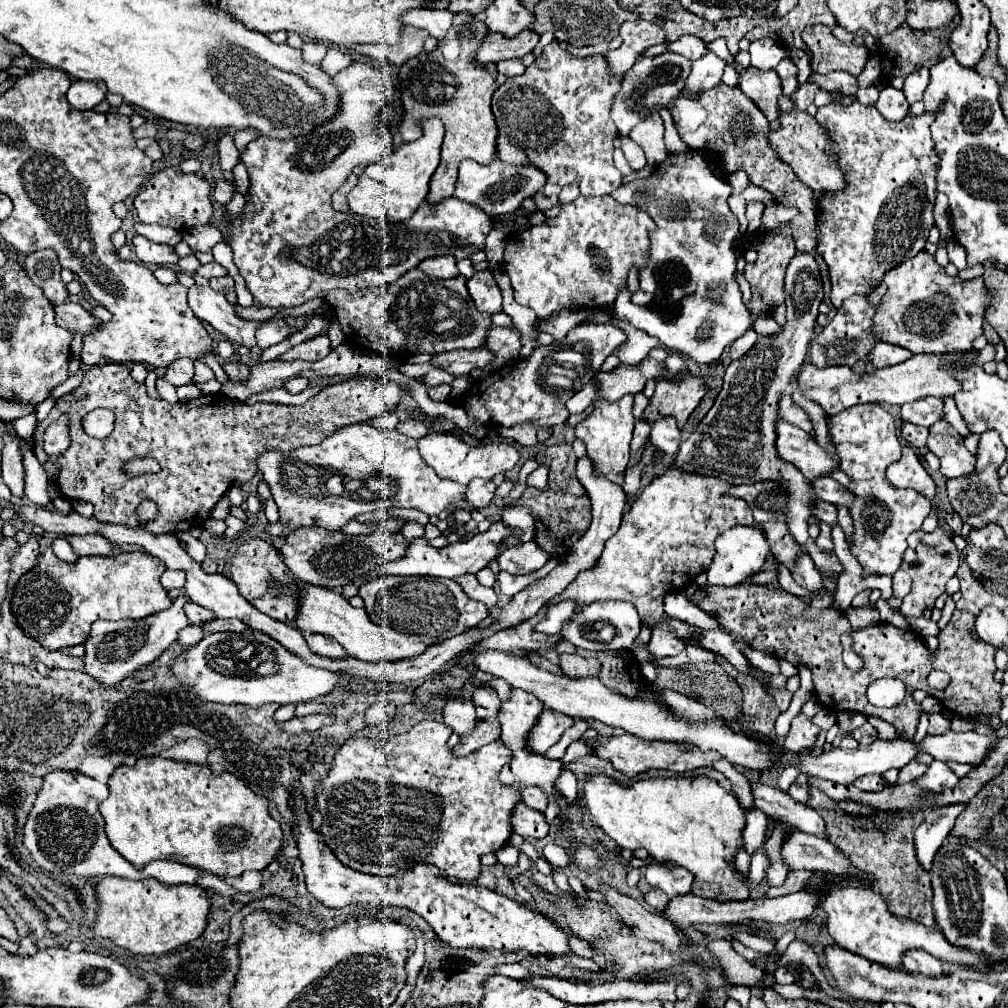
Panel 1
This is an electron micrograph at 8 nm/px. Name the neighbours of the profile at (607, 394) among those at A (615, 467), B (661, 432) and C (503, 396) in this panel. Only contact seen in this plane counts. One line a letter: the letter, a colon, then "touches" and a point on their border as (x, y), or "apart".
A: touches (612, 401)
B: apart
C: touches (578, 390)

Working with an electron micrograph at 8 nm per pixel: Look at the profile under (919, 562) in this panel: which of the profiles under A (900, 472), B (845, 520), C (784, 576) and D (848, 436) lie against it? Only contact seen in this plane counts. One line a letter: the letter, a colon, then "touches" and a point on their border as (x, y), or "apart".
A: apart
B: apart
C: apart
D: touches (904, 551)

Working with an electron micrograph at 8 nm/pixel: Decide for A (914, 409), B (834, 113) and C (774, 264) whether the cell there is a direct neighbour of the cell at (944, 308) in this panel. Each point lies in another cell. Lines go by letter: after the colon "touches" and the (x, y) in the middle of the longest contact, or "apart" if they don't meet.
A: apart
B: touches (900, 263)
C: apart

